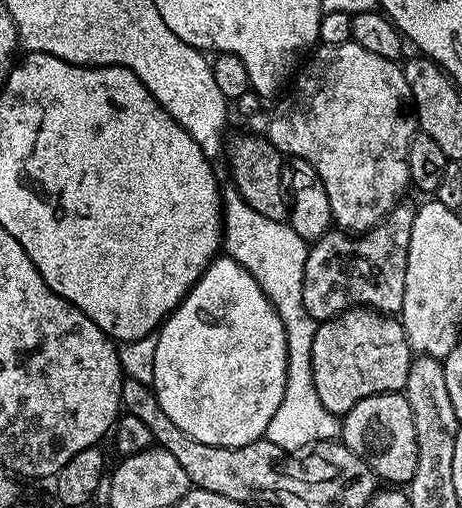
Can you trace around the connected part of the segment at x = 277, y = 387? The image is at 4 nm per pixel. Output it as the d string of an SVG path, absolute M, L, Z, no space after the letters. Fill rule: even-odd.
M226 256L212 260L182 304L163 321L155 339L157 356L153 356L151 386L161 412L181 432L201 444L221 448L241 448L266 435L269 420L273 420L273 412L277 412L281 396L285 396L285 324L281 324L281 316L261 292L261 284L249 276L244 266Z

